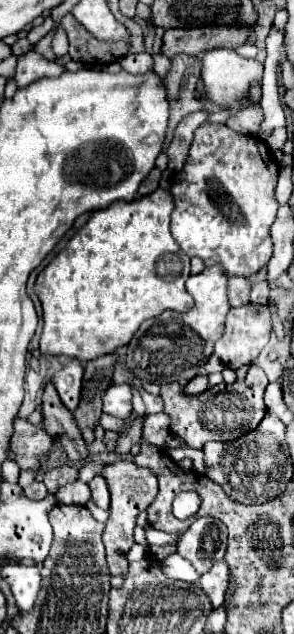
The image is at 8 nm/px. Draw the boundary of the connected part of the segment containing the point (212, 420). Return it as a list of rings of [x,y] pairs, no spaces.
[[[250,364],[244,380],[236,380],[232,384],[218,384],[204,390],[198,396],[184,394],[178,382],[162,384],[160,396],[164,400],[164,412],[170,416],[170,432],[180,436],[188,446],[202,448],[208,440],[236,440],[246,432],[252,432],[266,414],[264,406],[264,390],[268,386],[268,378],[264,370],[256,364]]]

